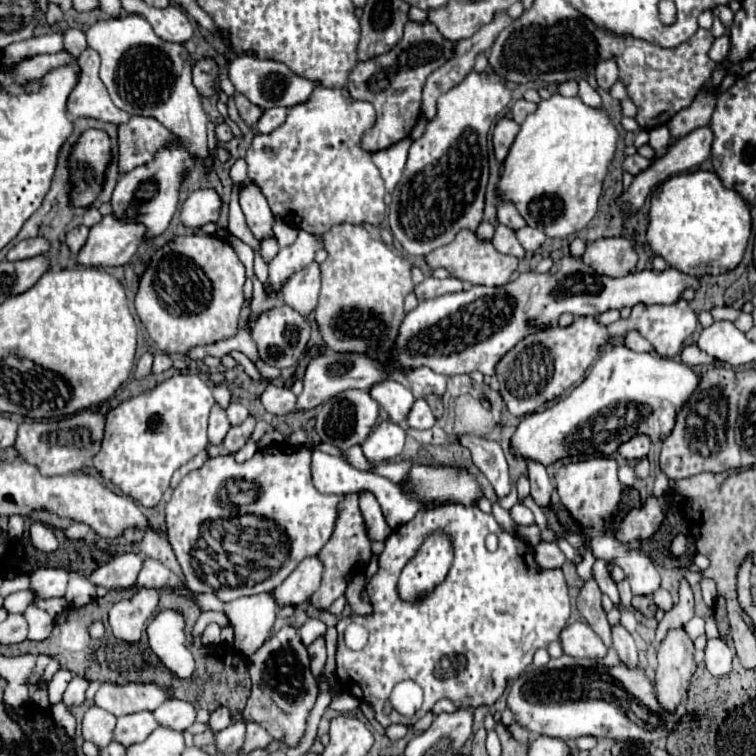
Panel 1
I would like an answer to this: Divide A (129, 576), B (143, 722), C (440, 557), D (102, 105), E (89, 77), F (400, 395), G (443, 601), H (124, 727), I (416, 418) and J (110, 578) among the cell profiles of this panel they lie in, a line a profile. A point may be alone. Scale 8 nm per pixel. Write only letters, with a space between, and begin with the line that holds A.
A J
B H
C
D E
F
G
I

